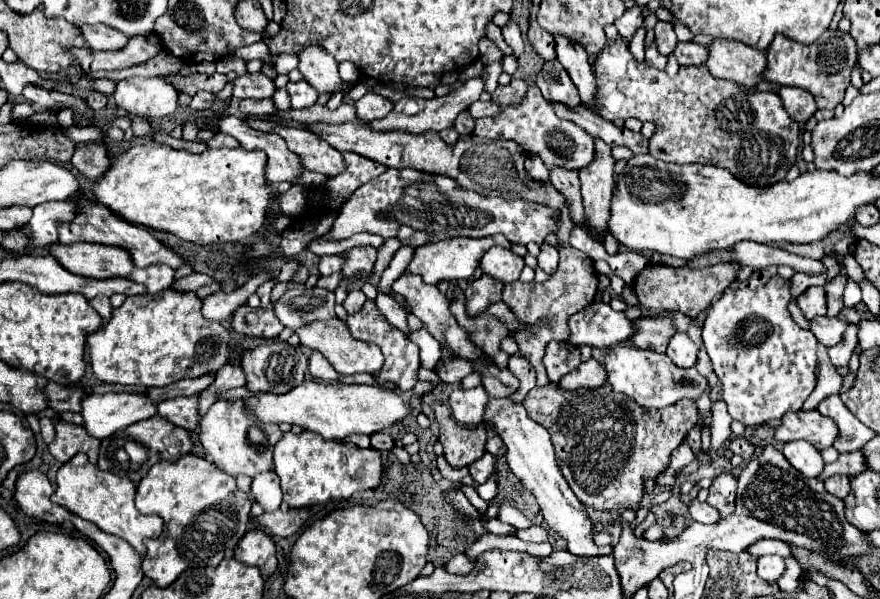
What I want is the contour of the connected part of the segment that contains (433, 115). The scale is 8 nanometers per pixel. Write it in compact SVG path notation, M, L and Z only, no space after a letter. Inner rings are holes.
M478 76L478 78L472 78L472 80L466 80L462 86L458 86L458 90L452 90L450 94L442 96L442 98L430 98L430 100L424 100L424 98L416 98L416 106L418 106L418 112L416 114L406 114L406 102L408 98L402 98L400 102L394 104L392 112L388 116L384 116L382 120L374 120L374 122L368 122L374 130L406 130L406 132L414 132L414 134L420 134L420 132L426 132L426 130L434 130L434 132L440 132L440 130L446 130L454 124L454 118L466 110L472 102L476 102L480 98L480 94L484 92L484 78Z

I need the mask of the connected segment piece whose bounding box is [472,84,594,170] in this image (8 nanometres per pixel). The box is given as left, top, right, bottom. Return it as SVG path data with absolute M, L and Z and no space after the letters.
M530 84L528 88L530 88L530 92L526 92L526 100L522 104L500 106L500 112L496 116L478 118L476 124L474 124L474 132L472 134L480 136L480 138L490 138L490 140L514 140L516 144L520 144L524 148L524 152L540 156L546 168L556 168L556 166L566 168L566 170L582 170L582 168L586 168L594 160L594 138L586 130L578 128L574 122L566 122L566 120L558 118L554 114L552 104L542 98L542 94L540 94L536 84Z

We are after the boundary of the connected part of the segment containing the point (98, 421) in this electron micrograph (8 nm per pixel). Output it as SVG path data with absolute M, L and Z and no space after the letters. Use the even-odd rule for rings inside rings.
M106 392L90 394L82 402L84 428L94 438L106 438L140 420L156 416L156 404L144 394L132 392Z

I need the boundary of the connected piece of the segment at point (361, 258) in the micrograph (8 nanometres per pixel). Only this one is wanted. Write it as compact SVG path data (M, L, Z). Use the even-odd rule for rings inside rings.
M358 246L358 248L350 248L344 254L344 266L340 270L342 274L342 282L336 286L334 294L336 294L336 302L342 304L348 296L350 290L350 282L356 280L368 280L374 274L374 262L376 262L376 248L372 246Z

